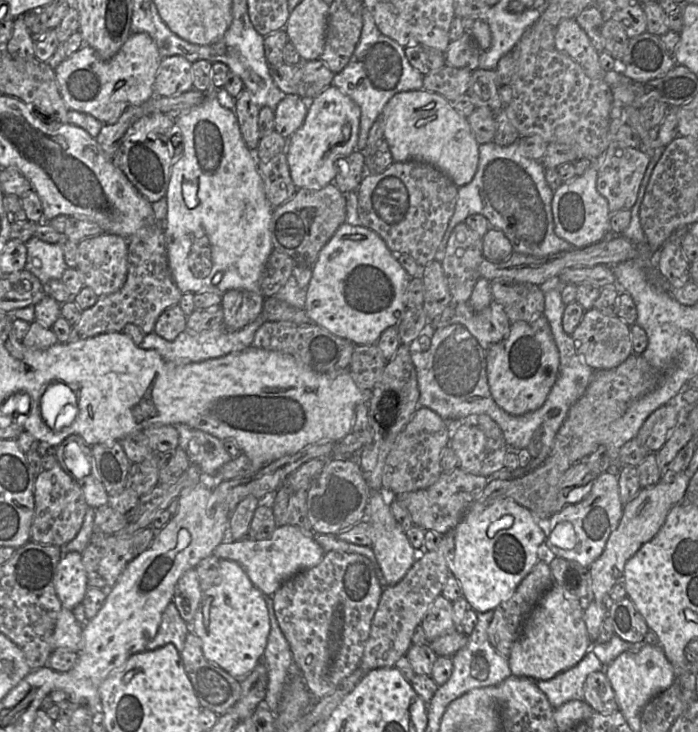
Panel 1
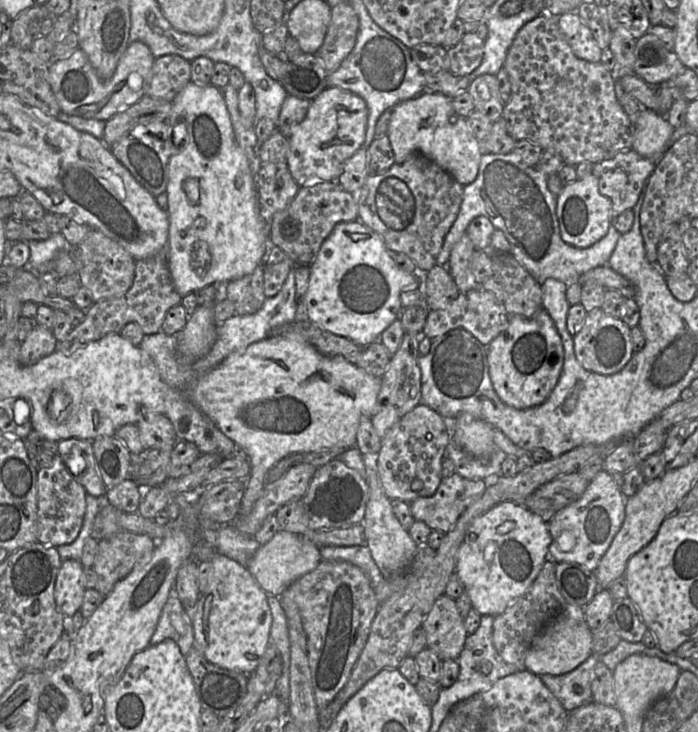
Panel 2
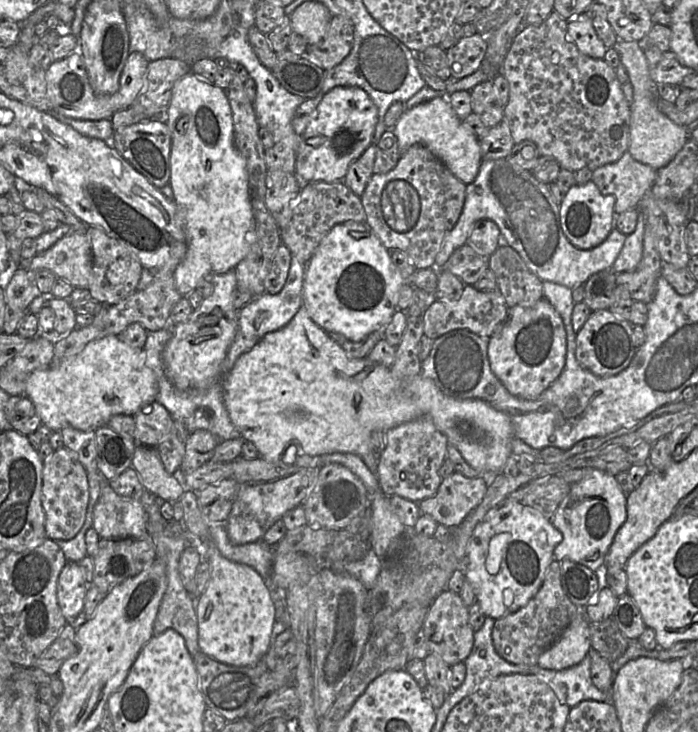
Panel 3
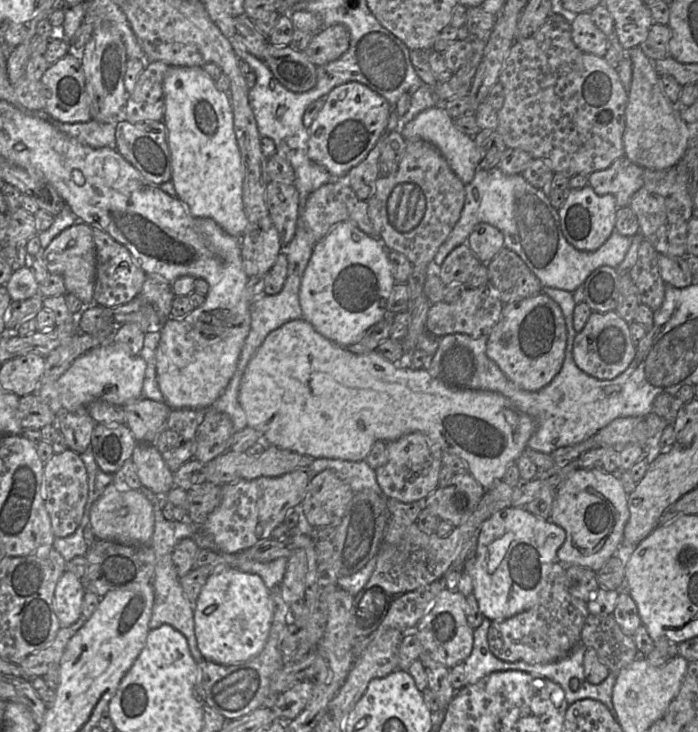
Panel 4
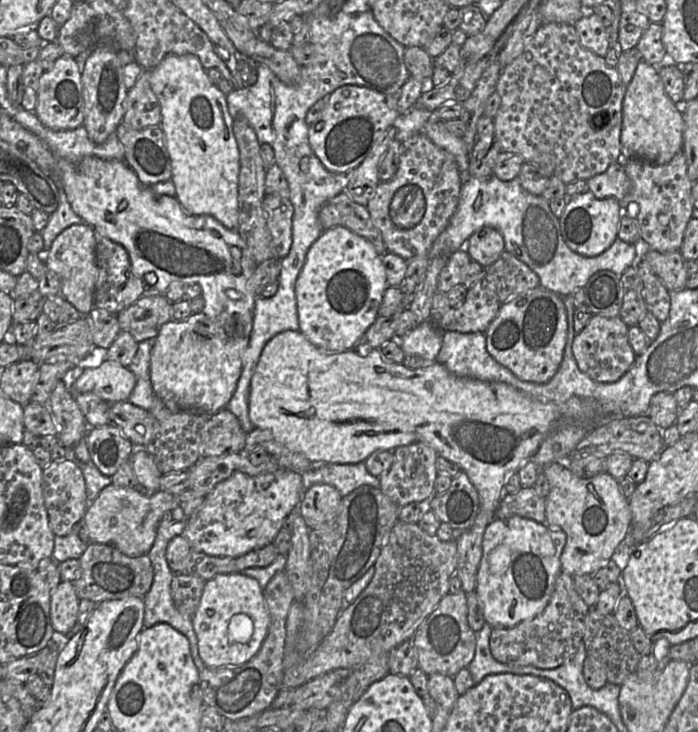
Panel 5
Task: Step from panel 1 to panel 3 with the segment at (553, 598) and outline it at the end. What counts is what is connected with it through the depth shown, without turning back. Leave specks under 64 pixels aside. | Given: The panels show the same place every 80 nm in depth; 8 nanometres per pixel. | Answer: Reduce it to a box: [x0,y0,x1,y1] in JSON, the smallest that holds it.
[537,608,592,671]

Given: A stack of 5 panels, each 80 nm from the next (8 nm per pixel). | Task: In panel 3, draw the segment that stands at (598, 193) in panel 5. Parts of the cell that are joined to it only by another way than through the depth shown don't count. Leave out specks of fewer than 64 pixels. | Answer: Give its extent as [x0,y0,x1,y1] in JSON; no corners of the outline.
[591,151,657,214]

